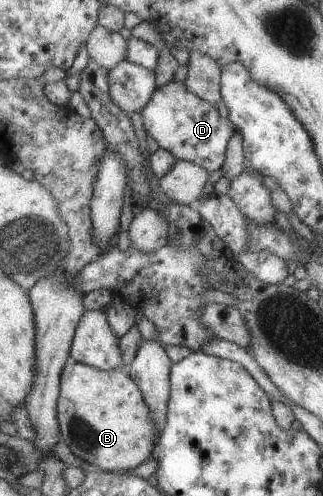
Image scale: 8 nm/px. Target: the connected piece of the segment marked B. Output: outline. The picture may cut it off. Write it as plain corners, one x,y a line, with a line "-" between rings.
68,359
61,374
57,421
72,454
106,472
128,472
150,460
159,440
142,391
125,368
98,370

